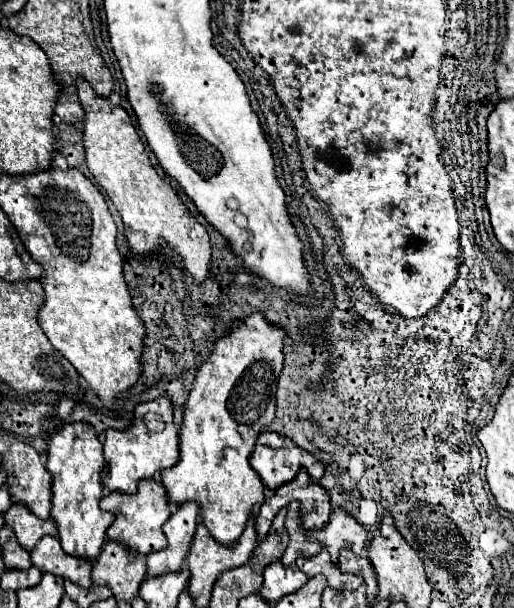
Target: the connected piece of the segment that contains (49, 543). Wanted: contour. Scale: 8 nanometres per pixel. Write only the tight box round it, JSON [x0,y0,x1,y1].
[30,536,92,588]

